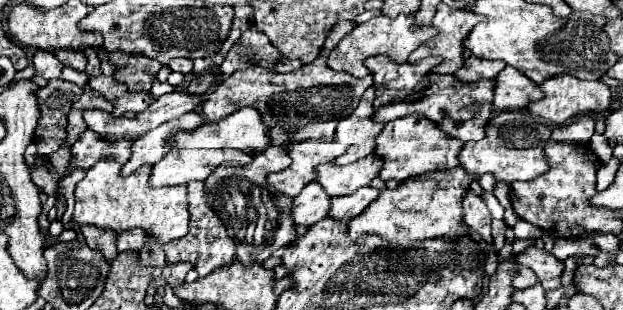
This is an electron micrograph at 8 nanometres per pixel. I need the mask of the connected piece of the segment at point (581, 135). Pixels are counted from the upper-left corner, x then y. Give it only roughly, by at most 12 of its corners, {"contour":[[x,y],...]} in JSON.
{"contour":[[585,114],[555,126],[553,140],[585,144],[593,136],[595,116]]}

